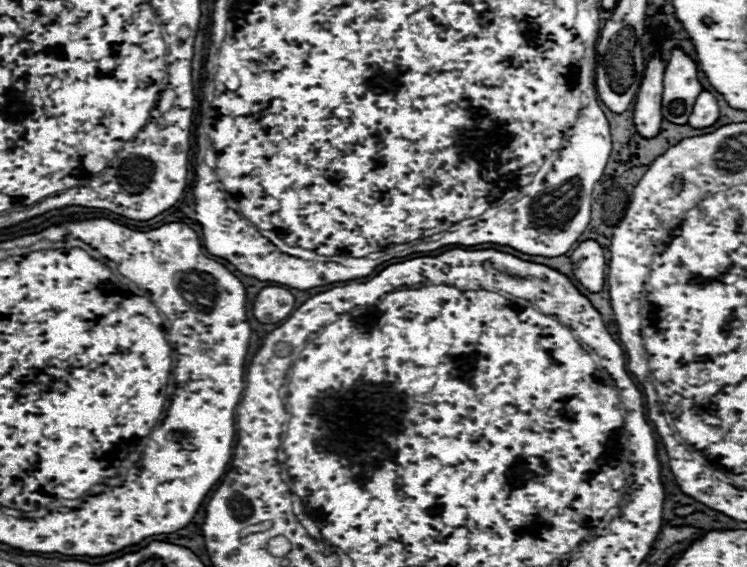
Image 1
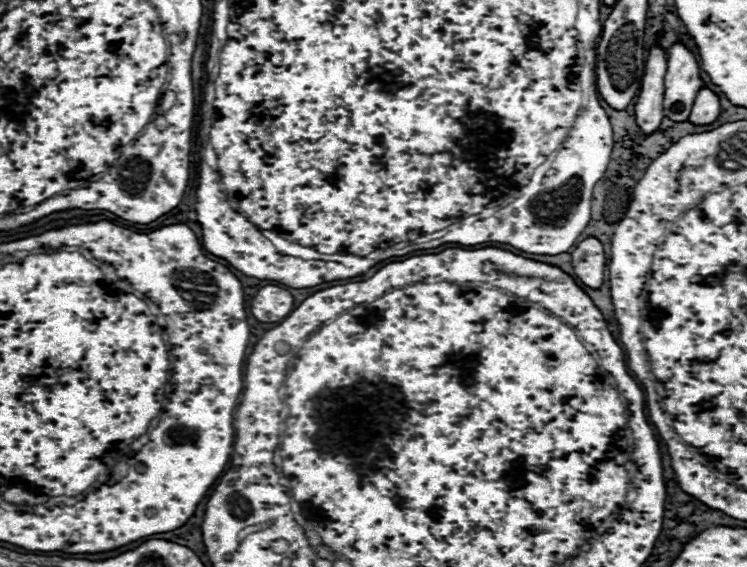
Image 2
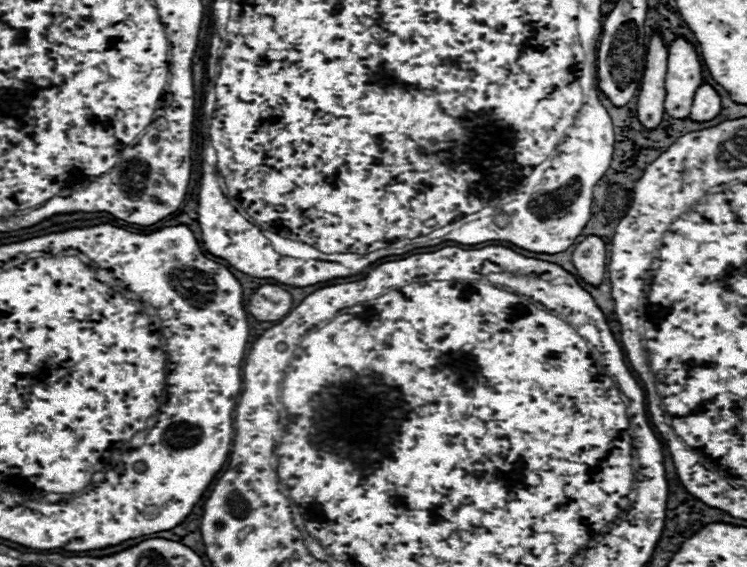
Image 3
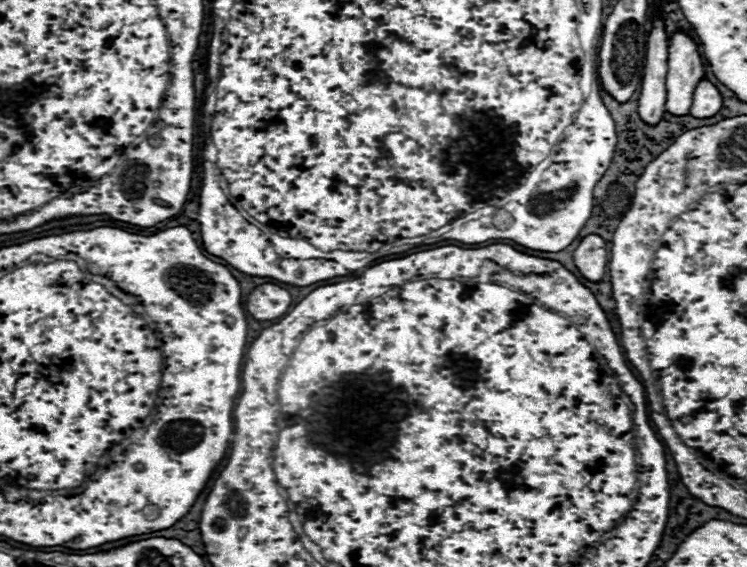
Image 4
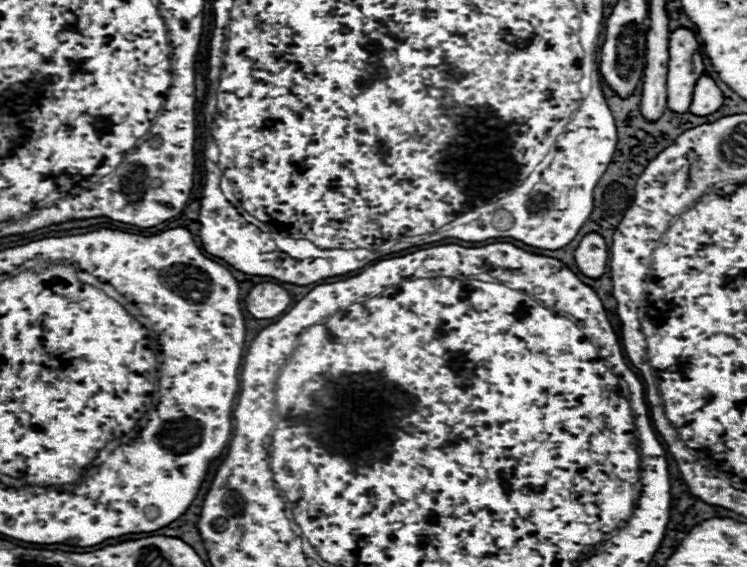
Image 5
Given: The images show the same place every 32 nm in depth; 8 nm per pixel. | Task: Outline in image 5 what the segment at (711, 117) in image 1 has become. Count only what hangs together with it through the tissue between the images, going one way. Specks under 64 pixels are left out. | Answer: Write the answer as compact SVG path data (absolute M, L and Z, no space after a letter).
M702 76L694 88L690 112L694 116L708 116L714 114L722 106L722 92L710 76Z

